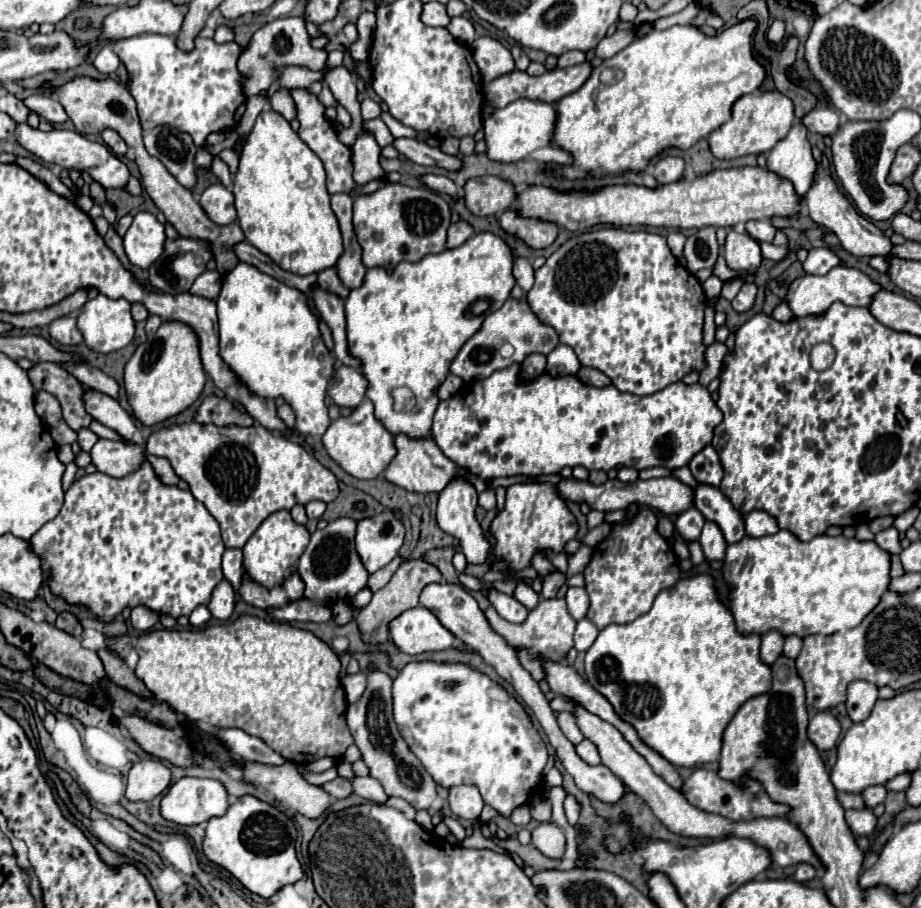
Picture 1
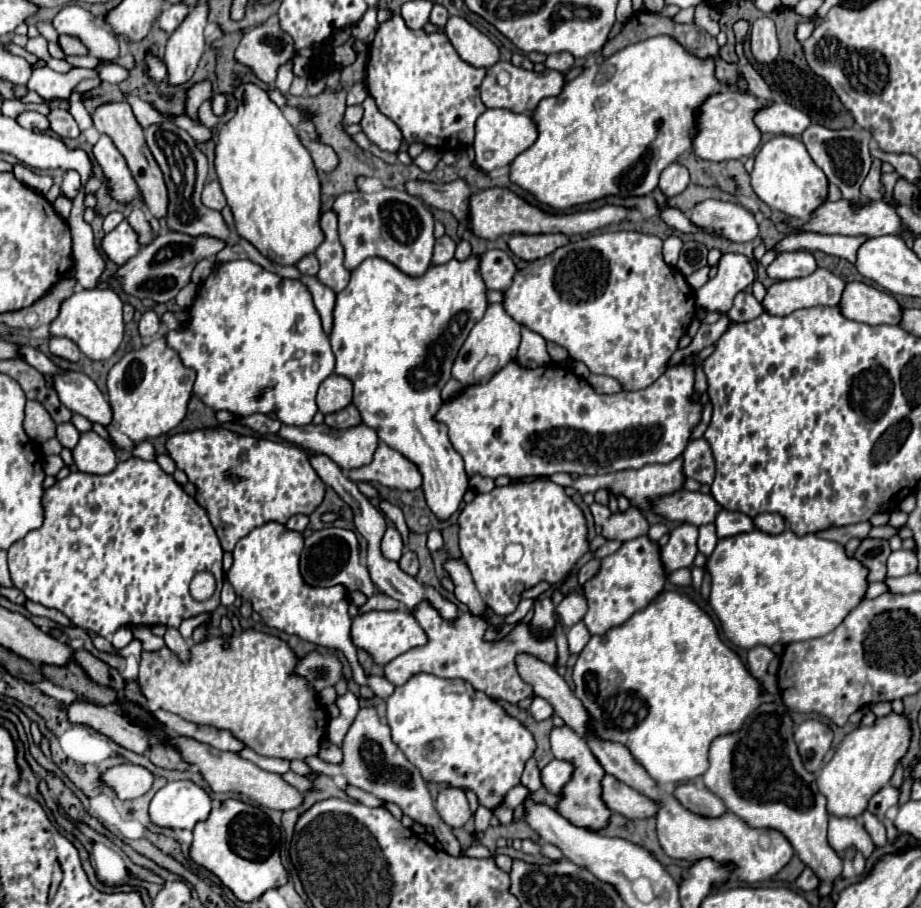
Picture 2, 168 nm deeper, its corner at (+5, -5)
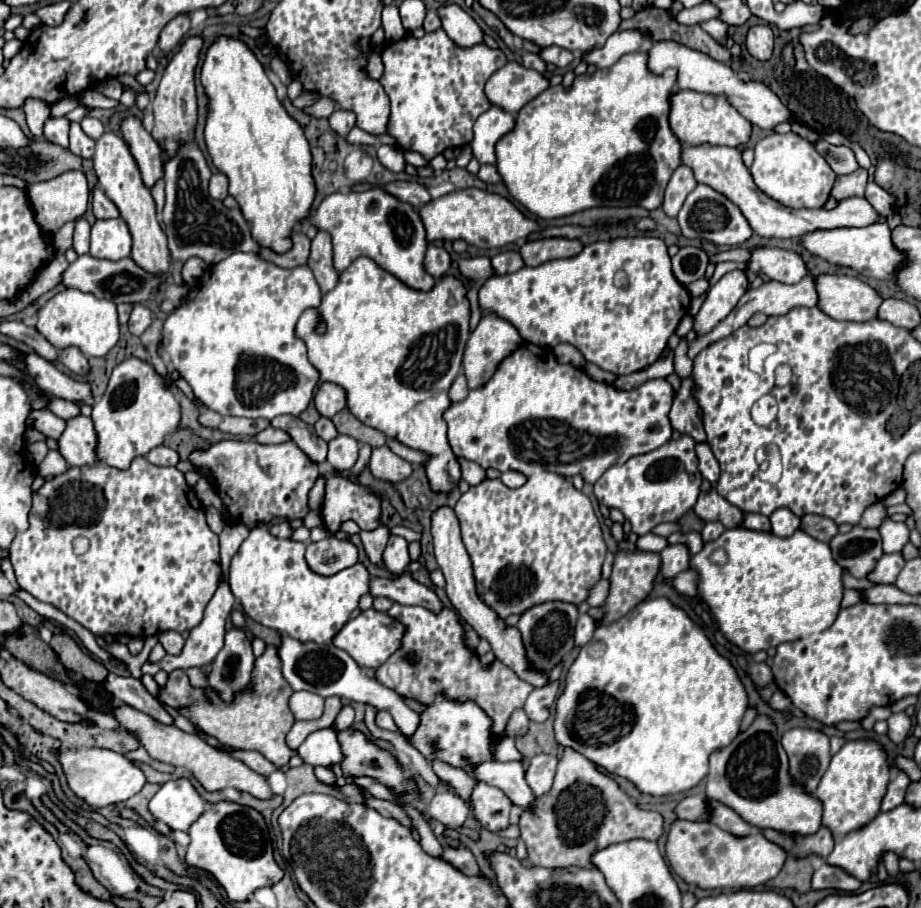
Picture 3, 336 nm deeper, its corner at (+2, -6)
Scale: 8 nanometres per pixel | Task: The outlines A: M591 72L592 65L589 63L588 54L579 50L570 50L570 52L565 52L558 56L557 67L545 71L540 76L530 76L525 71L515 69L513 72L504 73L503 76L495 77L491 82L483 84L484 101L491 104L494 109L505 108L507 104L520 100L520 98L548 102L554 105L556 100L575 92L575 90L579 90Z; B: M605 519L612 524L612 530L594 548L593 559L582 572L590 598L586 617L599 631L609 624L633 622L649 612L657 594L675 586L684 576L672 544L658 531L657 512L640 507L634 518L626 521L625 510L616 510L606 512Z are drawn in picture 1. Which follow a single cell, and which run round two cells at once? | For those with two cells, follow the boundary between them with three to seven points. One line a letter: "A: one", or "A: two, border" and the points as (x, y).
A: two, border (587, 59), (567, 67), (557, 67)
B: one

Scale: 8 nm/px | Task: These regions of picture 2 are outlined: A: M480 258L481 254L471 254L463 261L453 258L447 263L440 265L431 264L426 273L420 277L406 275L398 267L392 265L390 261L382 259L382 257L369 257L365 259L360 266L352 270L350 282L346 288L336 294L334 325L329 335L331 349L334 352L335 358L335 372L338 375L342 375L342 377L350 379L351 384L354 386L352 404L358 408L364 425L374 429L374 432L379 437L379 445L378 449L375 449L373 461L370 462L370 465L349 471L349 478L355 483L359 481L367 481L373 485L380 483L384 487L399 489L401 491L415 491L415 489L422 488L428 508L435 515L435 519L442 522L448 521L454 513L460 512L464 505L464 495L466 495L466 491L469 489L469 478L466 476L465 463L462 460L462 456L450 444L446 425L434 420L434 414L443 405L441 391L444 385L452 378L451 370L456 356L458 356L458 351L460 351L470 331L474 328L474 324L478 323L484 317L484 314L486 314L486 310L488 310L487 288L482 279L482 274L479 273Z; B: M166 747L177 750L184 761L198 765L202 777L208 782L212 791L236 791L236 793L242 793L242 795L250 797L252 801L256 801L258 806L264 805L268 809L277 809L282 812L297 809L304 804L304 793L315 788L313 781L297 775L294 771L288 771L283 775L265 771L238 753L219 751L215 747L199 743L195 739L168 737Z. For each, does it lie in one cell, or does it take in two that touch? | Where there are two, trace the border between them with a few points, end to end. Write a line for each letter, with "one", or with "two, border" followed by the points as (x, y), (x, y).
A: two, border (379, 442), (385, 442), (395, 448), (417, 466), (422, 477), (422, 487)
B: two, border (282, 775), (284, 779), (303, 794)

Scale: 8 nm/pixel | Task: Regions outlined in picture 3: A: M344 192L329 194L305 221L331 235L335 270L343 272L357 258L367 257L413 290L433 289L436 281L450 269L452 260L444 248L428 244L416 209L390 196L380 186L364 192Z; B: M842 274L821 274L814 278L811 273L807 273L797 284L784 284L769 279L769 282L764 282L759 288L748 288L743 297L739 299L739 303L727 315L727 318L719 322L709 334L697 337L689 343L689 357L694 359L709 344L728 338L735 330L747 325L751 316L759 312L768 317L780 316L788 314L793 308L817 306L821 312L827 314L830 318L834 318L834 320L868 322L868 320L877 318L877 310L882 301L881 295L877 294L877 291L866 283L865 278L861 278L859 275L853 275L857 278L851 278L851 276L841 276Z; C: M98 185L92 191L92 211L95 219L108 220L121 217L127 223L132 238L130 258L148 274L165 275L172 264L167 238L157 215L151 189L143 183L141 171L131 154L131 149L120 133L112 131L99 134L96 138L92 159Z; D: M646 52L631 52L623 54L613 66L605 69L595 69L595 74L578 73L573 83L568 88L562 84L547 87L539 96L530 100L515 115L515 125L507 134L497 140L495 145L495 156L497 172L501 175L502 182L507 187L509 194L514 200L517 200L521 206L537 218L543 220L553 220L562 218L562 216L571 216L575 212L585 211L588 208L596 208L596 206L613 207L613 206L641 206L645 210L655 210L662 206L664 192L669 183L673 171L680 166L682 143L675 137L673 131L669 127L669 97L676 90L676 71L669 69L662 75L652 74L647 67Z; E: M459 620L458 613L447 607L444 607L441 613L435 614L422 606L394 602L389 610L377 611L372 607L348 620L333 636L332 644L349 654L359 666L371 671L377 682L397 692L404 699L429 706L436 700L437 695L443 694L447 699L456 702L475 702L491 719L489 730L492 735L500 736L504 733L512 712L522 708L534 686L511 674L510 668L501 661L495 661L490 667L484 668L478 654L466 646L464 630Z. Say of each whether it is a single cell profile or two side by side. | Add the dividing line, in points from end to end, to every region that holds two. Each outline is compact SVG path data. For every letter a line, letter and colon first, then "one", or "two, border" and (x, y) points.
A: two, border (428, 244), (424, 251), (422, 266), (436, 280)
B: two, border (815, 278), (816, 292), (817, 305)
C: two, border (99, 184), (102, 191), (118, 209), (120, 216)
D: one
E: two, border (386, 611), (388, 615), (396, 619), (403, 626), (404, 631), (400, 644), (373, 672)

